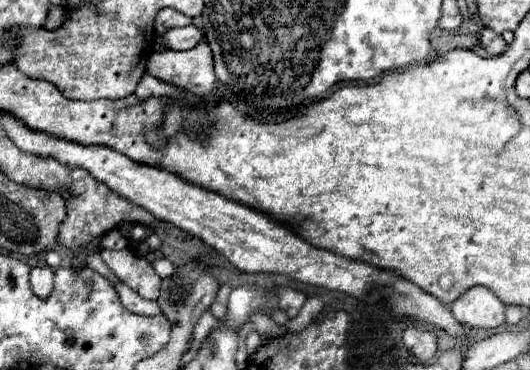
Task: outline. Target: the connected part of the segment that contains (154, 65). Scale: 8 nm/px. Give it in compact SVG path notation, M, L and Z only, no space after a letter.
M206 39L188 51L166 49L162 53L152 53L146 71L160 81L192 91L198 99L210 97L216 87L212 51Z

